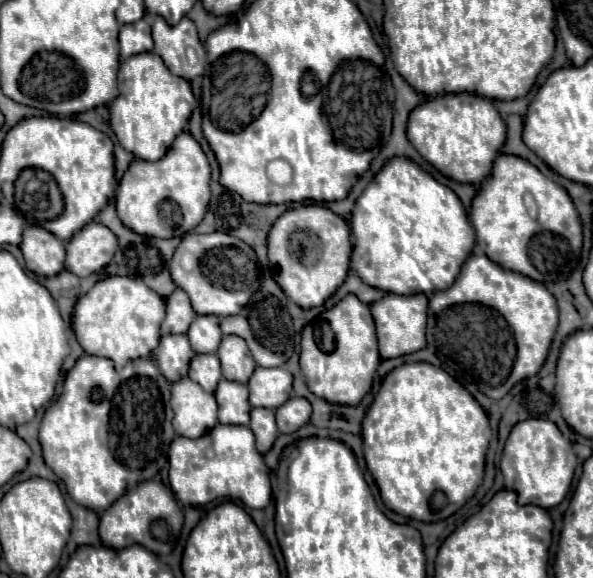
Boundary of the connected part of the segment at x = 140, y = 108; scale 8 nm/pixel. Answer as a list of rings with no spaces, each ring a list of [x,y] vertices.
[[[142,52],[120,64],[118,98],[108,106],[110,126],[124,150],[142,160],[158,160],[170,148],[170,142],[186,128],[197,106],[188,80],[174,76],[158,54]]]

